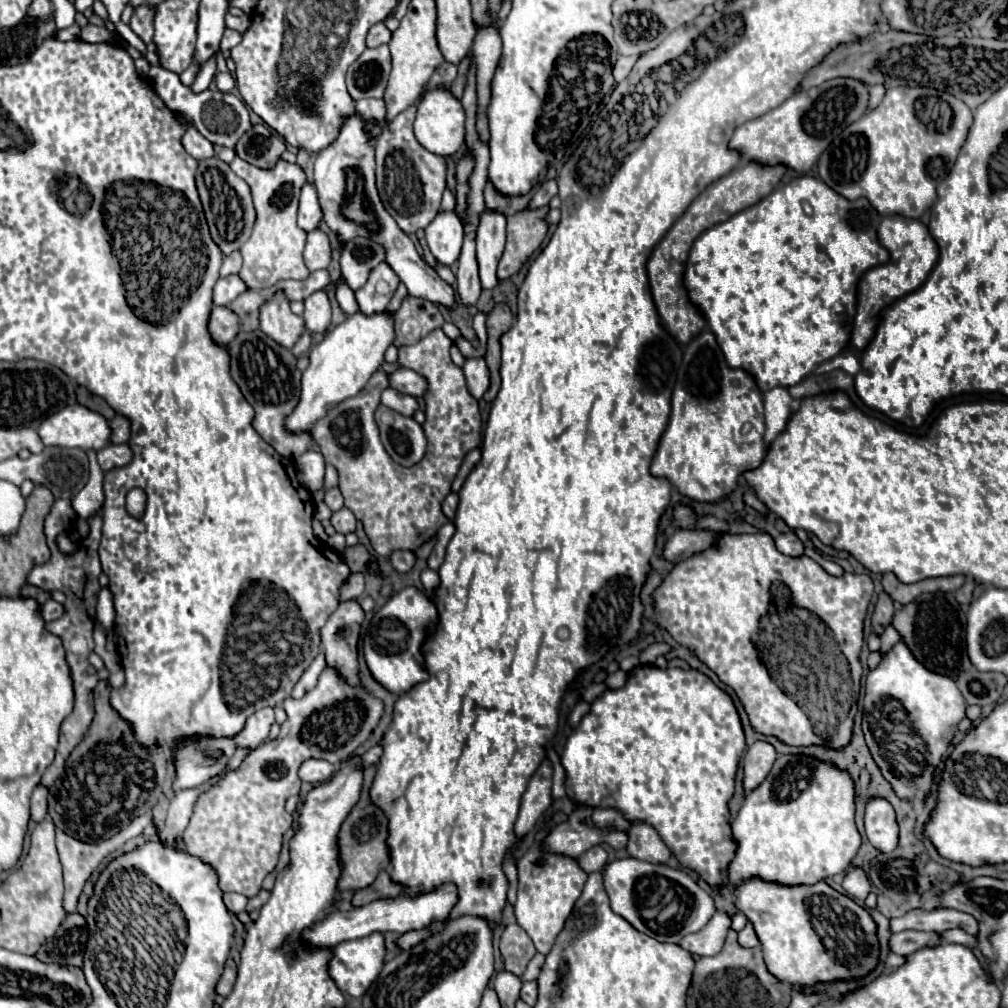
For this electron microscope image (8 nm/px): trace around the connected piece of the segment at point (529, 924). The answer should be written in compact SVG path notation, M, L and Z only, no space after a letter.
M546 832L534 834L534 844L528 852L518 860L518 900L514 904L514 916L518 926L532 938L536 952L548 954L554 946L556 936L564 928L568 914L572 912L574 902L578 900L588 874L580 870L574 858L564 858L560 854L548 854L540 850L540 842L544 840Z

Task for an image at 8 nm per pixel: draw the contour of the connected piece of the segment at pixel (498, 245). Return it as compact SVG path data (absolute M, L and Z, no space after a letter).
M484 210L480 214L480 222L476 228L476 260L480 268L482 288L494 288L498 284L496 266L500 254L504 252L506 238L506 216L498 210Z

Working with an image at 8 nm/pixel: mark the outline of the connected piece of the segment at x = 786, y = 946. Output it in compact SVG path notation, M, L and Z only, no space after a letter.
M754 876L736 884L732 894L736 908L754 924L758 940L762 942L768 970L782 982L812 986L826 980L862 978L878 964L878 938L874 920L854 900L836 892L826 882L816 882L812 886L784 886Z

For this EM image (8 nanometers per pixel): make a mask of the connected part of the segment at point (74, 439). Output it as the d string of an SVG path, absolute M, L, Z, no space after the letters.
M66 406L38 426L44 446L100 450L110 444L110 422L86 406Z

